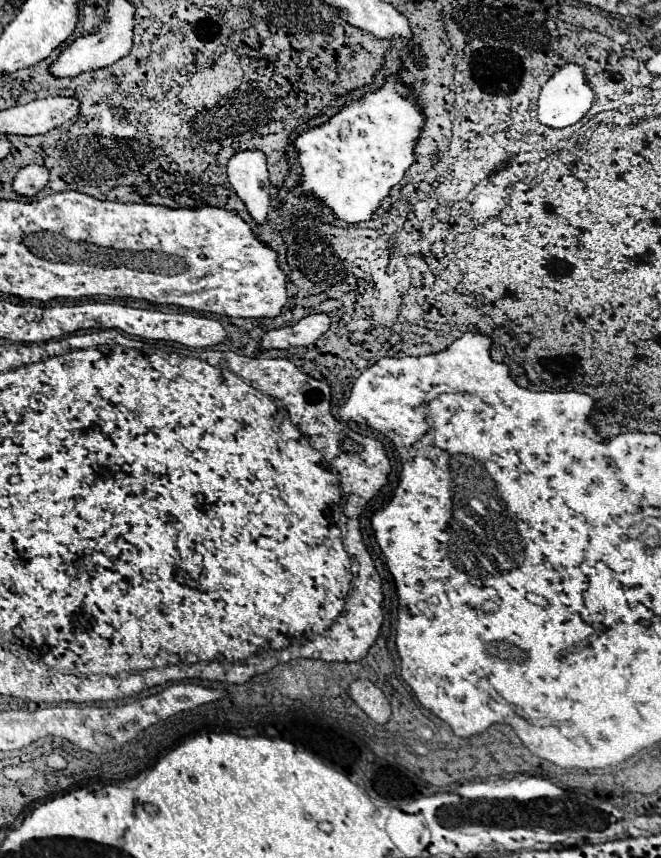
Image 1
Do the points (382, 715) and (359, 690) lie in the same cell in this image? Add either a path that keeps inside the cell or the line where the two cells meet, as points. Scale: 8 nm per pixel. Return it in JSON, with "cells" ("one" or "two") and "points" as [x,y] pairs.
{"cells":"one","points":[[378,705]]}

